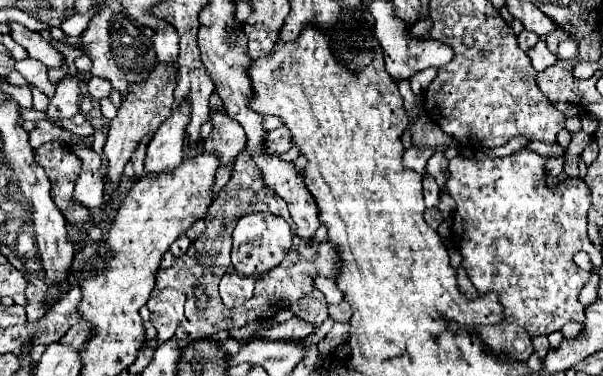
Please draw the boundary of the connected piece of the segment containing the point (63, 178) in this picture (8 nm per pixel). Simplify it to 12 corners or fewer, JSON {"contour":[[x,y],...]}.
{"contour":[[48,142],[36,150],[52,182],[52,198],[70,222],[91,241],[102,230],[90,212],[72,202],[80,160],[64,144]]}

